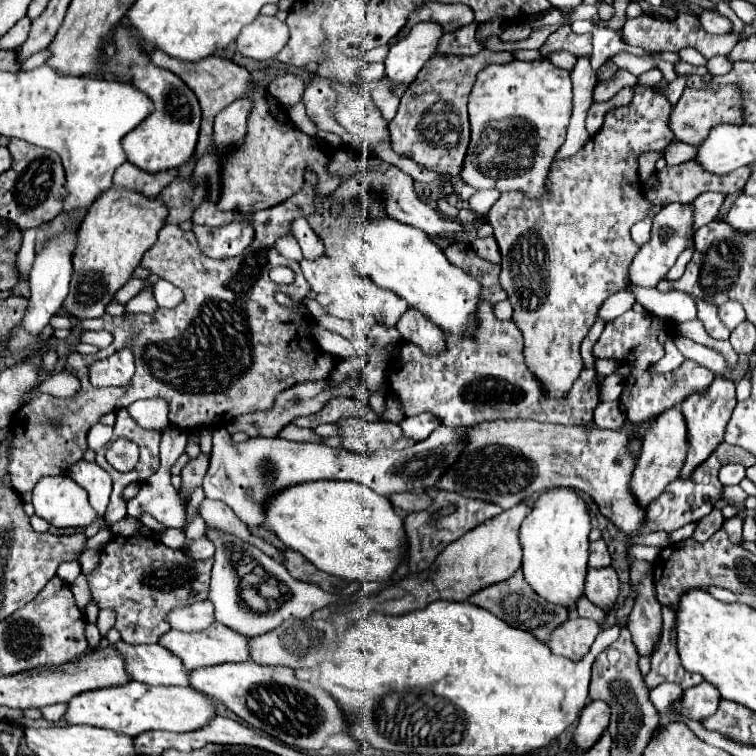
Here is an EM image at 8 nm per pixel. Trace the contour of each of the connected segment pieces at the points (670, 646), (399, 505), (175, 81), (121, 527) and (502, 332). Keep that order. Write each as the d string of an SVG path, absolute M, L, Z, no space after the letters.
M662 605L662 617L664 617L664 629L660 635L660 643L652 655L652 669L644 677L644 683L648 689L654 689L656 685L664 681L674 681L683 690L702 683L704 679L698 673L690 673L682 667L680 655L676 651L676 609Z
M396 493L390 497L392 505L402 513L414 513L422 509L430 509L432 499L426 493Z
M118 25L114 29L114 43L116 43L116 55L104 61L104 71L116 77L118 81L128 81L130 85L146 93L154 103L154 111L122 139L122 149L126 151L128 161L152 173L180 167L192 157L198 141L200 105L194 91L172 71L152 65L150 59L142 53L138 37L132 33L130 27Z
M124 517L124 519L120 519L118 523L114 523L112 527L112 533L114 535L124 535L124 537L130 537L130 535L134 535L136 531L140 531L142 529L142 523L140 523L140 519L134 519L134 517Z
M488 301L480 303L480 323L484 323L484 335L476 339L476 343L468 343L468 339L448 339L446 337L446 347L444 355L440 359L428 359L420 351L420 347L412 347L412 343L402 343L400 345L400 357L394 363L394 367L388 369L388 385L390 391L400 399L402 411L406 417L418 415L418 413L432 413L434 417L440 419L442 425L446 427L466 427L472 423L482 423L484 419L532 419L540 423L558 423L558 425L584 425L592 421L592 411L598 405L598 393L600 387L596 383L596 371L594 371L594 357L592 357L592 345L600 337L600 333L606 327L604 319L596 319L592 329L586 335L586 361L584 369L574 383L572 391L566 397L550 397L546 389L540 385L534 373L524 363L524 339L522 331L516 327L514 321L500 321L494 315L494 309Z

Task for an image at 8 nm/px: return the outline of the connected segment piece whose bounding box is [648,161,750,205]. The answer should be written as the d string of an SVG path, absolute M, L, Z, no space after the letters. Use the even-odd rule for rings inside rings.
M686 161L676 167L666 167L658 171L658 187L654 193L648 193L648 199L658 203L692 203L704 191L720 193L738 193L748 181L750 167L740 167L728 175L716 175L704 171L696 161Z

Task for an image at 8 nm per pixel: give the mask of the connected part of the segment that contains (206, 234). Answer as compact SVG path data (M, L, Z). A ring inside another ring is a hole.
M230 223L226 227L192 225L200 253L212 259L228 259L242 253L252 243L252 227L248 223Z

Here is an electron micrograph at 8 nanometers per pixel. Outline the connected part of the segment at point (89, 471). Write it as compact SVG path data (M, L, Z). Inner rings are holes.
M78 461L70 467L68 475L80 485L86 489L88 497L90 497L90 505L100 513L104 515L106 513L106 507L108 507L108 501L110 501L110 493L112 493L112 479L110 475L98 467L96 463L90 463L90 461Z

